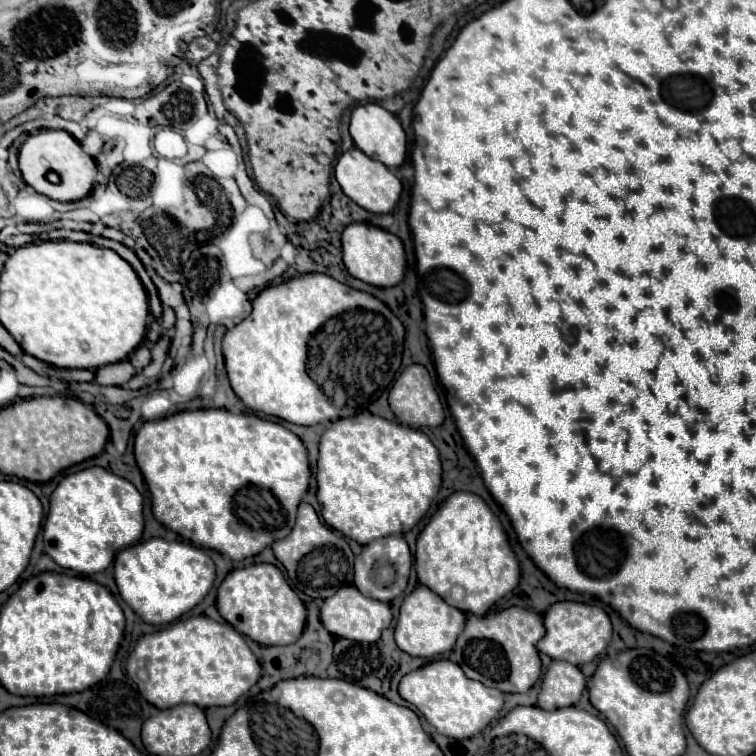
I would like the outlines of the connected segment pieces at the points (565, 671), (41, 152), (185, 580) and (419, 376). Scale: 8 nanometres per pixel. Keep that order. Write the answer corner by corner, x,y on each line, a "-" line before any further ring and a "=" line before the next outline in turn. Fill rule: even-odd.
552,660
542,680
538,706
544,710
576,706
584,686
586,686
586,678
578,666
562,660
=
38,130
36,134
28,136
28,140
20,146
18,152
20,172
26,184
30,184
36,192
58,200
58,202
72,202
84,198
96,184
98,170
92,156
88,156
82,144
64,130
-
48,174
56,174
58,182
50,182
=
152,538
118,552
114,560
114,580
124,602
148,624
160,626
178,620
204,600
214,584
214,562
200,548
184,542
=
410,364
404,368
390,390
388,402
400,424
424,428
440,426
444,422
440,396
422,364

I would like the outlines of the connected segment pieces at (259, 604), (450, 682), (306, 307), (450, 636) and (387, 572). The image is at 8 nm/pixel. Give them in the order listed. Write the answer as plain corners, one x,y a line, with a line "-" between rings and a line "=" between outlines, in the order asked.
252,564
232,570
218,588
218,612
240,634
264,646
294,644
306,626
306,606
290,588
284,572
274,564
=
450,660
430,662
414,672
408,672
400,680
400,696
414,704
428,724
436,728
440,734
448,738
470,738
484,730
490,720
494,720
504,704
504,694
498,688
482,686
482,682
474,682
466,678
462,668
=
314,272
260,290
252,300
252,314
224,334
222,350
229,382
248,408
292,424
312,426
354,416
378,400
398,374
402,344
404,326
382,300
=
418,586
402,602
400,618
398,618
396,632
394,632
396,644
398,644
400,650
408,652
410,656
422,656
422,658
430,658
430,656
436,656
436,654
442,654
442,652
450,652
454,648
458,634
462,632
464,622
466,622
466,616
464,616
462,610
446,604
430,588
=
386,536
386,538
380,538
380,540
366,544
362,554
356,556
354,586
362,594
366,594
368,598
390,602
398,594
404,592
404,588
408,584
410,568
412,568
412,554
410,554
410,548
408,548
404,536

